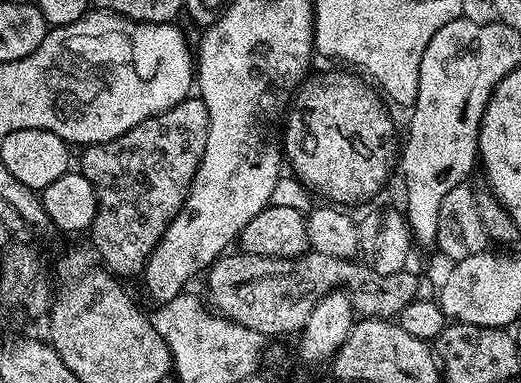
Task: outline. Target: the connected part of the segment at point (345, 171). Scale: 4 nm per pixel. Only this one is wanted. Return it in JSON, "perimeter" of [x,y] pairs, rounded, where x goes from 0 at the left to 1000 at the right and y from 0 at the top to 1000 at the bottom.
{"perimeter":[[[599,188],[595,198],[587,204],[564,235],[562,261],[557,266],[555,282],[547,295],[547,324],[539,337],[539,386],[547,402],[549,428],[559,428],[557,449],[564,457],[572,473],[585,486],[599,507],[610,509],[614,504],[620,512],[622,527],[633,530],[643,540],[674,540],[666,535],[689,535],[695,525],[704,525],[710,514],[720,514],[735,493],[735,480],[750,462],[750,439],[760,439],[762,431],[762,368],[758,379],[758,326],[750,319],[750,305],[743,298],[743,285],[735,277],[737,256],[729,251],[726,240],[695,198],[674,191],[605,191]]]}

